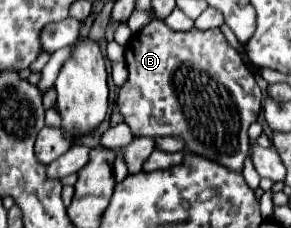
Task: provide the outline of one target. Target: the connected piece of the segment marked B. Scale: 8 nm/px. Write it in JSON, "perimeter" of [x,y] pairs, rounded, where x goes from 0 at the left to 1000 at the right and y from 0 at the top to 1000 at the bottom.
{"perimeter":[[[529,83],[447,171],[426,268],[447,329],[399,461],[467,601],[625,601],[646,662],[832,750],[859,654],[852,557],[887,522],[900,399],[756,127],[598,136]]]}

